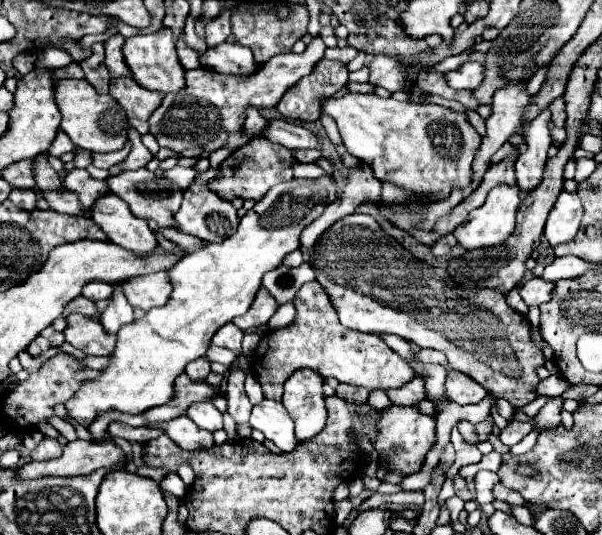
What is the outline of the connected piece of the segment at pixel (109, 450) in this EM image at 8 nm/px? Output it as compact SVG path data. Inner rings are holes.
M72 441L64 447L62 457L52 461L30 461L16 471L16 481L30 481L48 475L74 477L88 475L100 467L114 467L116 463L124 463L124 453L114 443L90 443L90 441Z

